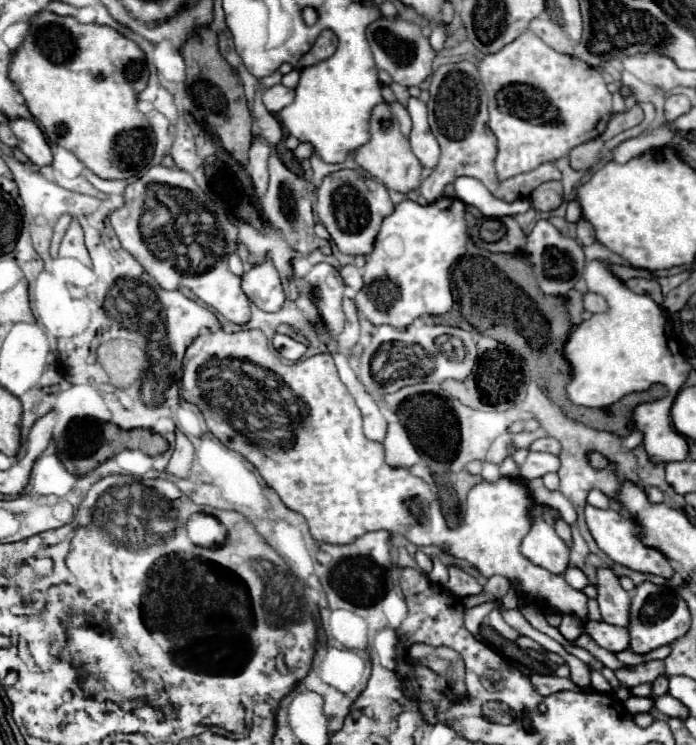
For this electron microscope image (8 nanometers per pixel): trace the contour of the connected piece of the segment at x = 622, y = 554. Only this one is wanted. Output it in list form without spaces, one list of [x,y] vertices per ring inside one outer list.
[[[586,504],[584,508],[584,518],[586,518],[586,524],[588,524],[588,530],[594,538],[594,542],[598,544],[598,548],[602,552],[606,552],[614,562],[626,566],[626,568],[632,568],[636,572],[646,572],[646,574],[658,574],[658,576],[664,576],[664,578],[670,578],[674,574],[672,566],[670,566],[670,560],[660,554],[658,550],[654,548],[648,548],[640,542],[638,538],[638,532],[636,532],[636,526],[632,520],[624,518],[618,510],[612,510],[612,508],[594,508],[590,504]]]

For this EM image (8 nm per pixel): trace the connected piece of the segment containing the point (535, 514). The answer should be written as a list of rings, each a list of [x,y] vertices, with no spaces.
[[[532,504],[528,516],[532,526],[526,538],[522,540],[522,554],[530,558],[534,564],[554,574],[562,574],[568,566],[568,556],[570,556],[568,546],[554,532],[554,528],[544,520],[542,508],[538,504]]]

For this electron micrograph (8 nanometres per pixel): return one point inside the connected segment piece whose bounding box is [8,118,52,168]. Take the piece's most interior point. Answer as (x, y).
(31, 141)

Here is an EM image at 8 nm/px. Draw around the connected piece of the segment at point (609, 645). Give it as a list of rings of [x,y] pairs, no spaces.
[[[588,622],[588,634],[598,646],[610,652],[622,652],[630,646],[630,634],[626,634],[626,628],[620,626],[612,626],[606,622]]]

